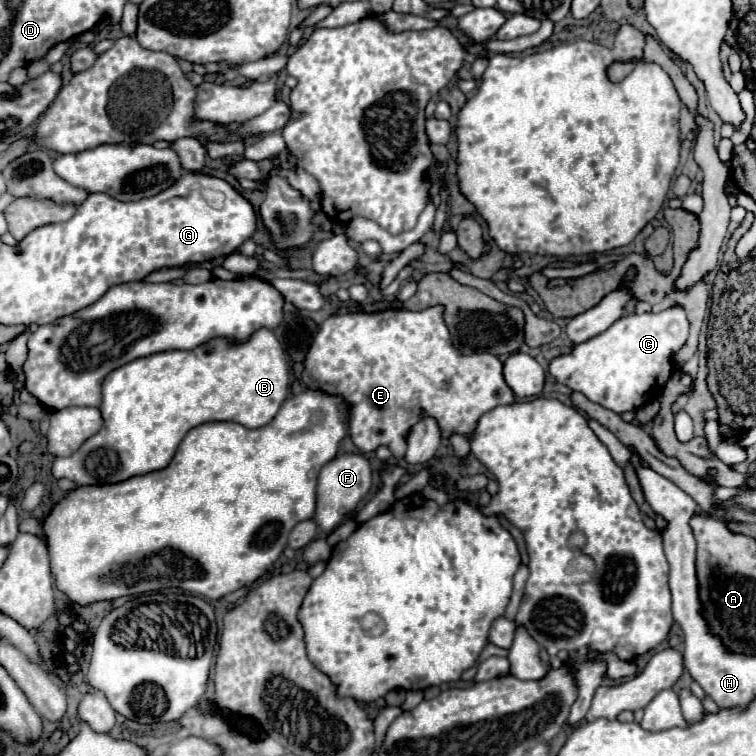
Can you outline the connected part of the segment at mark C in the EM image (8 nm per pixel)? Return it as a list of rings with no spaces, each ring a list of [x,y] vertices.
[[[671,306],[659,314],[629,314],[595,338],[573,346],[571,354],[557,356],[551,362],[549,372],[557,382],[585,394],[591,402],[623,414],[627,410],[637,410],[659,396],[667,380],[673,376],[673,354],[687,342],[687,334],[687,314],[681,306]]]

